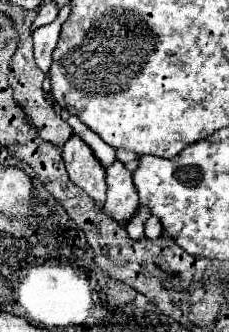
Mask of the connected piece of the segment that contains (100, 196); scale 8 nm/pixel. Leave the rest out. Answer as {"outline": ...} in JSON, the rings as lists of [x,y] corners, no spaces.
{"outline":[[[73,134],[71,140],[65,142],[61,156],[69,180],[77,184],[95,202],[97,210],[103,208],[105,190],[107,190],[105,168],[99,164],[99,160],[95,160],[93,150],[89,150],[89,146],[77,134]]]}

